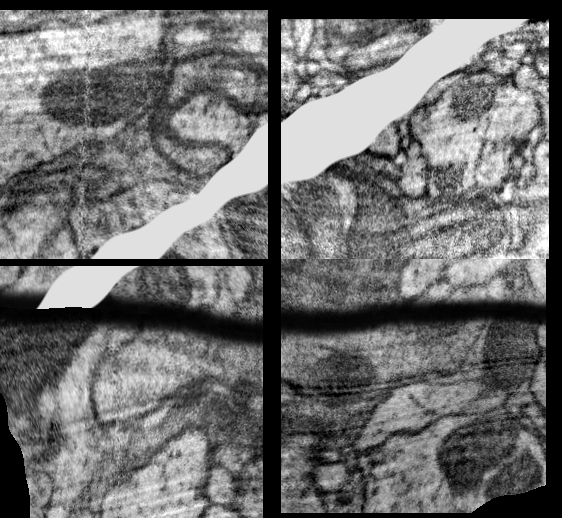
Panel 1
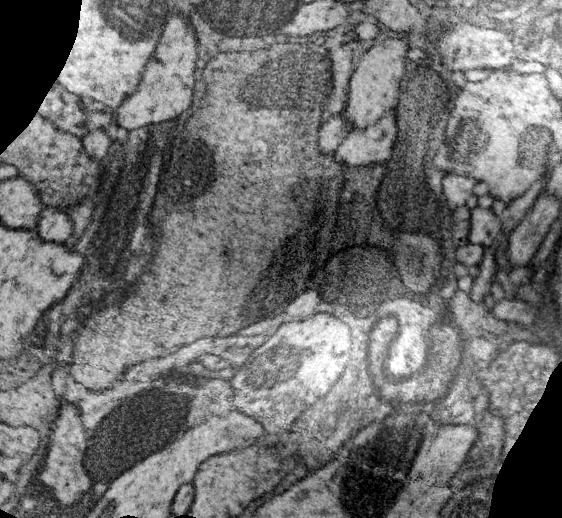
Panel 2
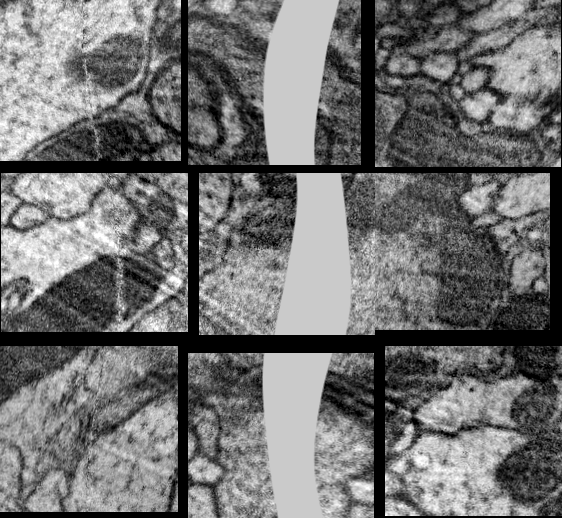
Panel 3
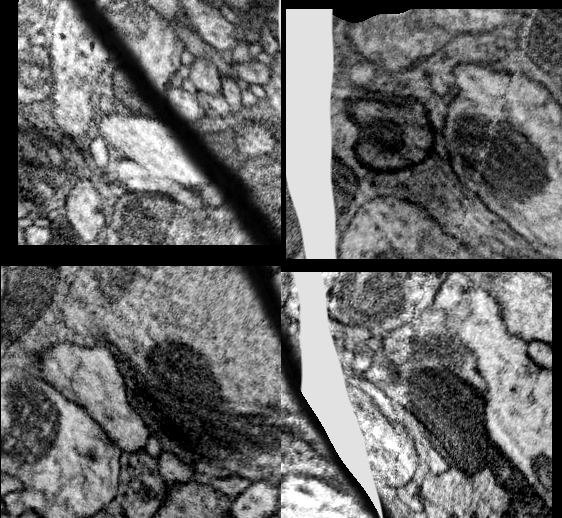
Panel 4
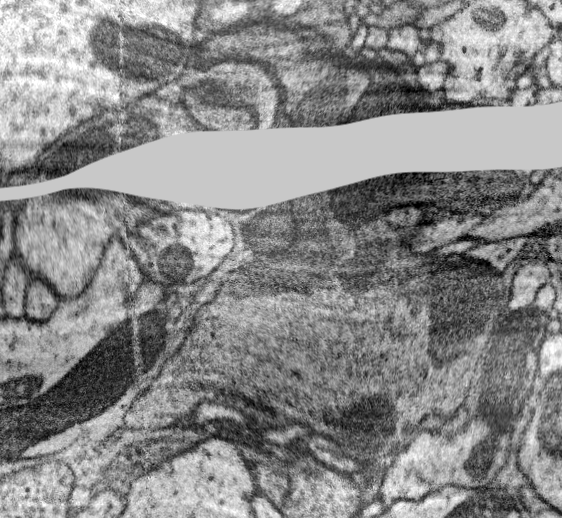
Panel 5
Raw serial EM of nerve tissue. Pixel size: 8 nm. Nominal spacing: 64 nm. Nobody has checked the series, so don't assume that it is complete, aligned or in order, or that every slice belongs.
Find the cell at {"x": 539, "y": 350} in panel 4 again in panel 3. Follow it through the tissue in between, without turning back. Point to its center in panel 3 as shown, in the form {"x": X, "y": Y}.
{"x": 29, "y": 216}

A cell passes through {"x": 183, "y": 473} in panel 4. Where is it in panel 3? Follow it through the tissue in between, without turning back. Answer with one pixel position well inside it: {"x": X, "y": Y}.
{"x": 364, "y": 491}

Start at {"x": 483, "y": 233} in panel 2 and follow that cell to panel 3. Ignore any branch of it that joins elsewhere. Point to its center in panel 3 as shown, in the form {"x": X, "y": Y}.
{"x": 442, "y": 66}

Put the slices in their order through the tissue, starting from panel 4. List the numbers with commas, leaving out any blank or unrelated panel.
4, 2, 1, 5, 3

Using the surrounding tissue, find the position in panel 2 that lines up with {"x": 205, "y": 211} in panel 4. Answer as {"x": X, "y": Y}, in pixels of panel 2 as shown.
{"x": 310, "y": 142}

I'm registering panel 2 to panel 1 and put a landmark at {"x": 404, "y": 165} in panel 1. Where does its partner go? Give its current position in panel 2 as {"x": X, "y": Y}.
{"x": 473, "y": 191}

